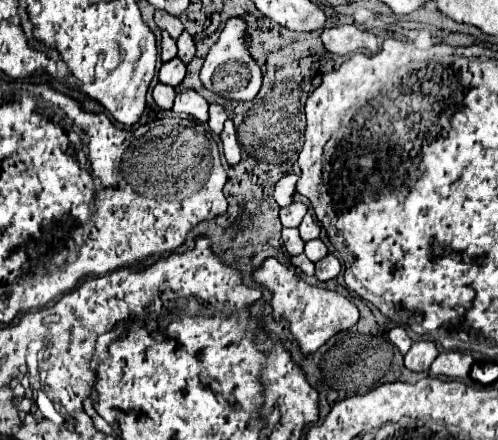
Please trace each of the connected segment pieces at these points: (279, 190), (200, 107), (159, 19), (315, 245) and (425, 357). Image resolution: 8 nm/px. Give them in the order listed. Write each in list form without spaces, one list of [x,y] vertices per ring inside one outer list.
[[[286,174],[276,182],[274,200],[278,202],[278,206],[288,206],[292,202],[292,196],[296,192],[296,182],[298,182],[298,176],[294,174]]]
[[[184,90],[176,96],[172,112],[178,112],[178,114],[184,112],[200,122],[206,122],[208,120],[208,106],[210,104],[196,90]]]
[[[156,10],[154,20],[156,20],[158,28],[160,28],[160,30],[166,30],[174,40],[184,32],[184,26],[182,26],[182,22],[178,20],[178,16],[168,14],[166,10]]]
[[[316,238],[316,240],[306,242],[304,254],[306,254],[312,262],[318,262],[318,260],[322,260],[322,258],[328,254],[328,248],[326,248],[326,244],[324,244],[320,238]]]
[[[420,340],[420,342],[412,344],[408,354],[404,356],[404,364],[412,372],[428,372],[430,364],[434,362],[436,356],[438,356],[436,344],[428,342],[428,340]]]

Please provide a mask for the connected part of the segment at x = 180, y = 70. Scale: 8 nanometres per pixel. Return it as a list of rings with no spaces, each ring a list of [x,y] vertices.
[[[172,58],[170,62],[164,62],[160,68],[160,82],[168,86],[178,86],[186,76],[186,64],[180,58]]]

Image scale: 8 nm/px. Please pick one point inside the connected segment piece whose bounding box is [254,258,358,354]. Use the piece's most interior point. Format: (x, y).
(315, 314)

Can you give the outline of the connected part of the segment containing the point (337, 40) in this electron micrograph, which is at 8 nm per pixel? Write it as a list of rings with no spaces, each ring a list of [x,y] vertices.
[[[334,26],[322,32],[322,42],[328,52],[346,56],[354,52],[374,54],[378,50],[376,36],[368,30],[360,30],[356,26]]]

